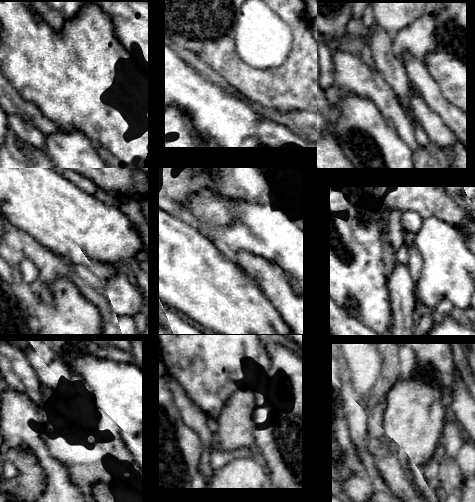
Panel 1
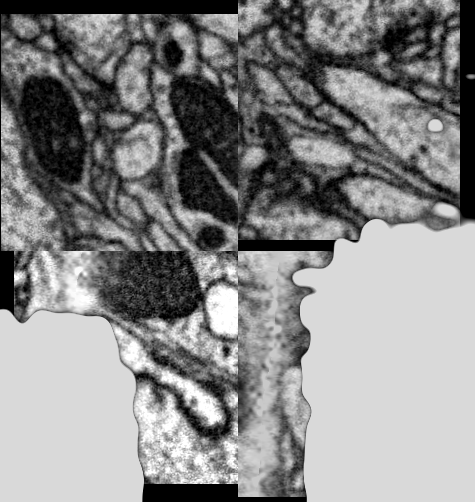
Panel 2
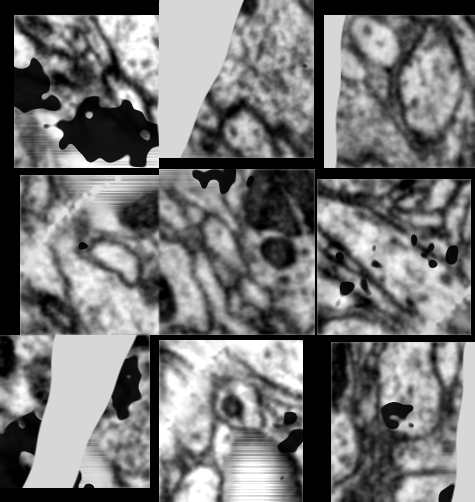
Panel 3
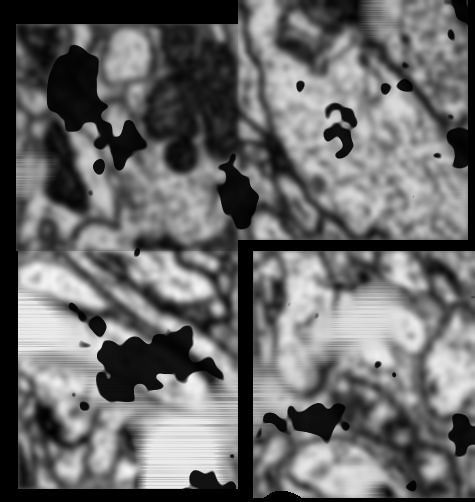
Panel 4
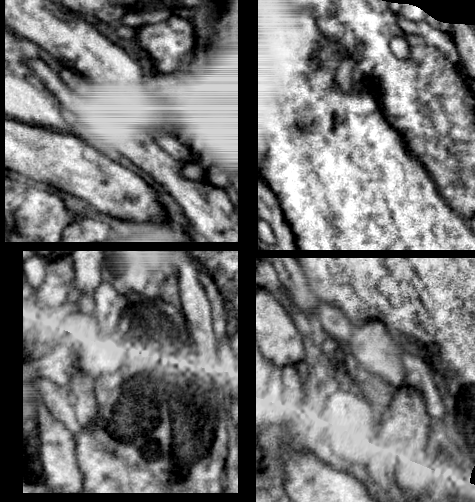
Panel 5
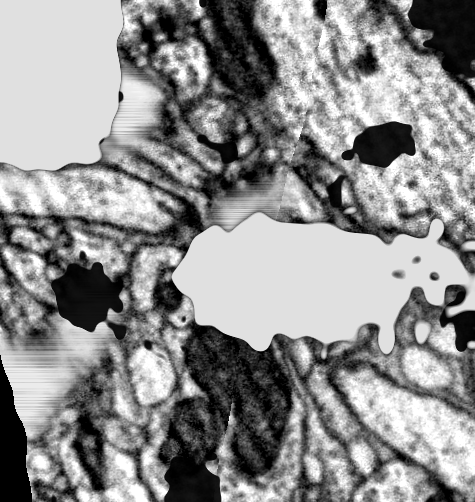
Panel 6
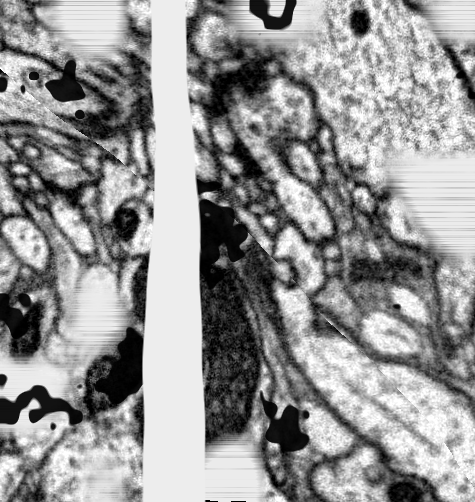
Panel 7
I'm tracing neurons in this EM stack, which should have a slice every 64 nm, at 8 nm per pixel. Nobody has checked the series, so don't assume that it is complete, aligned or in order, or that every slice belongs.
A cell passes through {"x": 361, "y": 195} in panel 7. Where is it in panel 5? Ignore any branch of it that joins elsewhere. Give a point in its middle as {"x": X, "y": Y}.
{"x": 334, "y": 321}

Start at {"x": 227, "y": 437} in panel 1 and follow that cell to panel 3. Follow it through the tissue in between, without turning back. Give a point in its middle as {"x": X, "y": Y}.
{"x": 195, "y": 413}

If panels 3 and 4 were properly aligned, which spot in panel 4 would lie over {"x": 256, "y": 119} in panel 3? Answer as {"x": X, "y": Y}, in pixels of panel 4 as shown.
{"x": 417, "y": 265}

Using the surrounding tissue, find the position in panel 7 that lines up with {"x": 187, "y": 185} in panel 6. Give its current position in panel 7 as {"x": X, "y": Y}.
{"x": 135, "y": 88}

